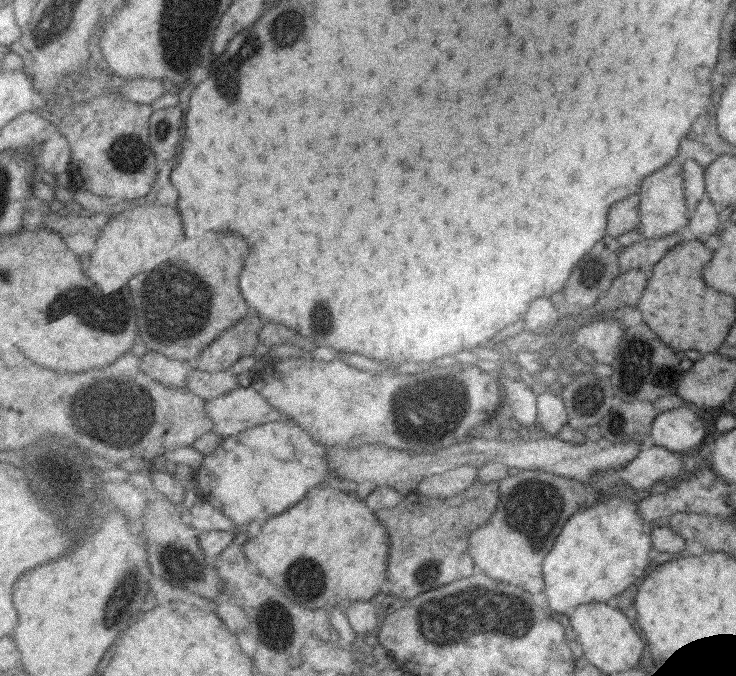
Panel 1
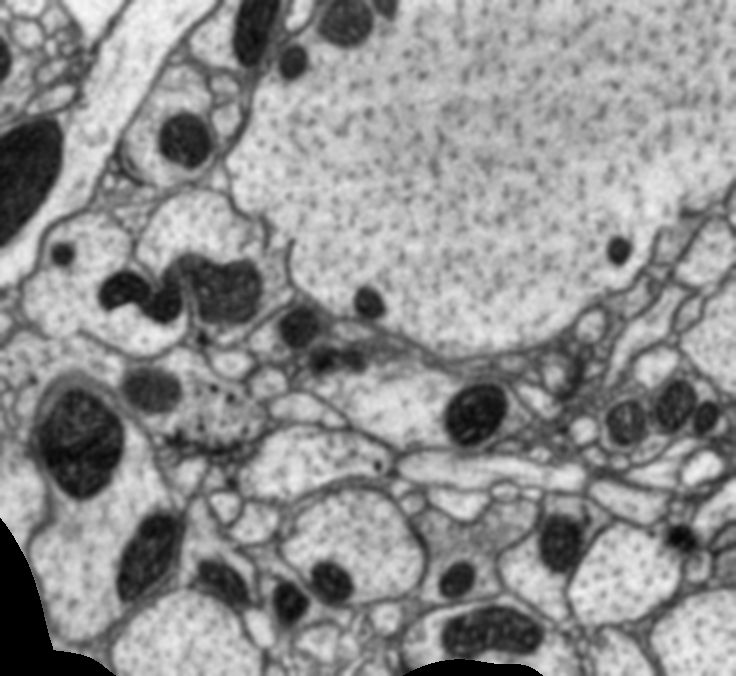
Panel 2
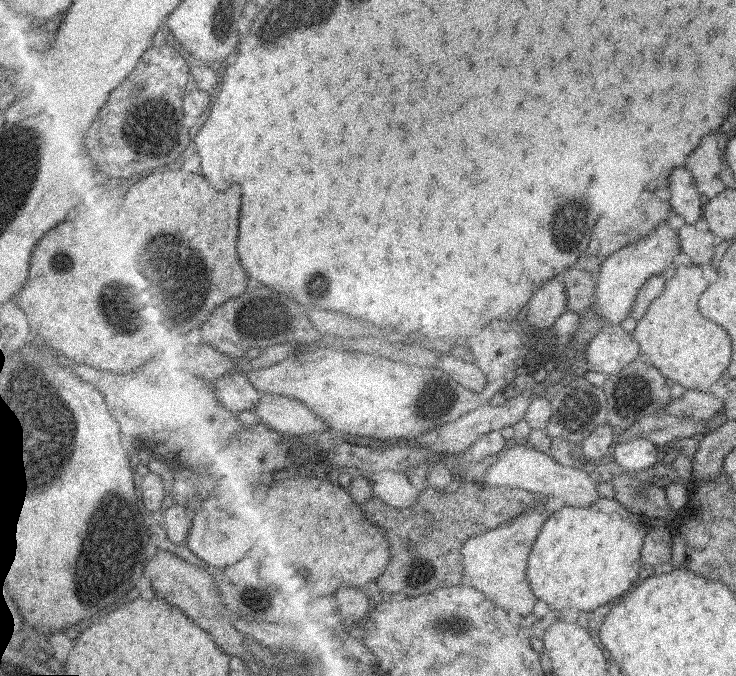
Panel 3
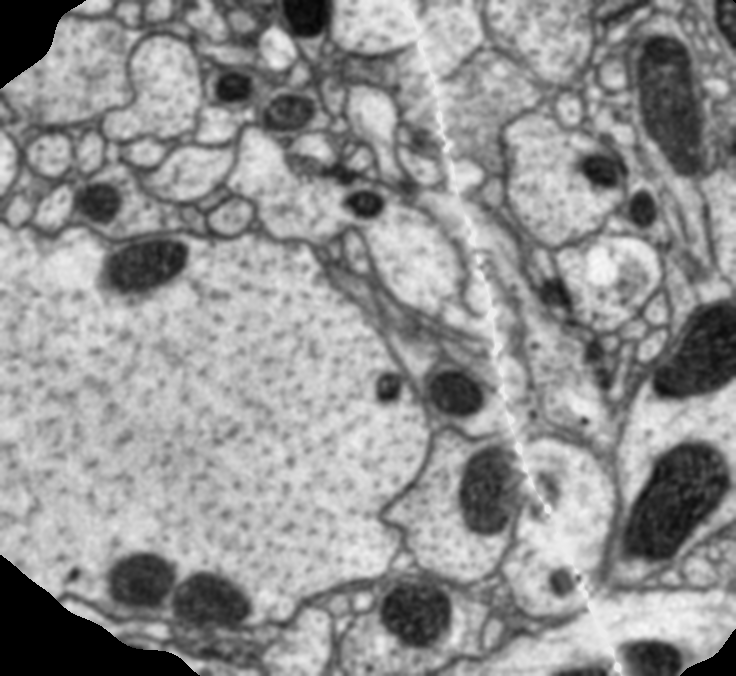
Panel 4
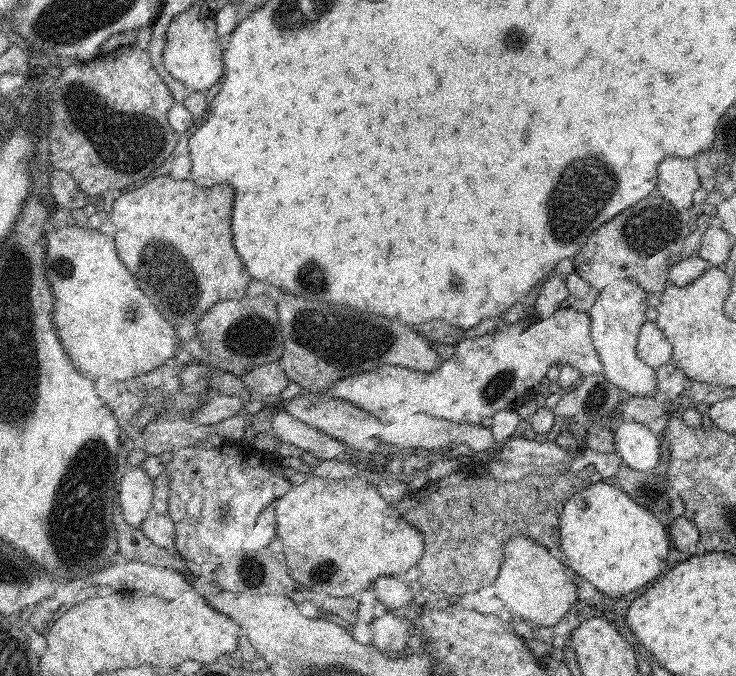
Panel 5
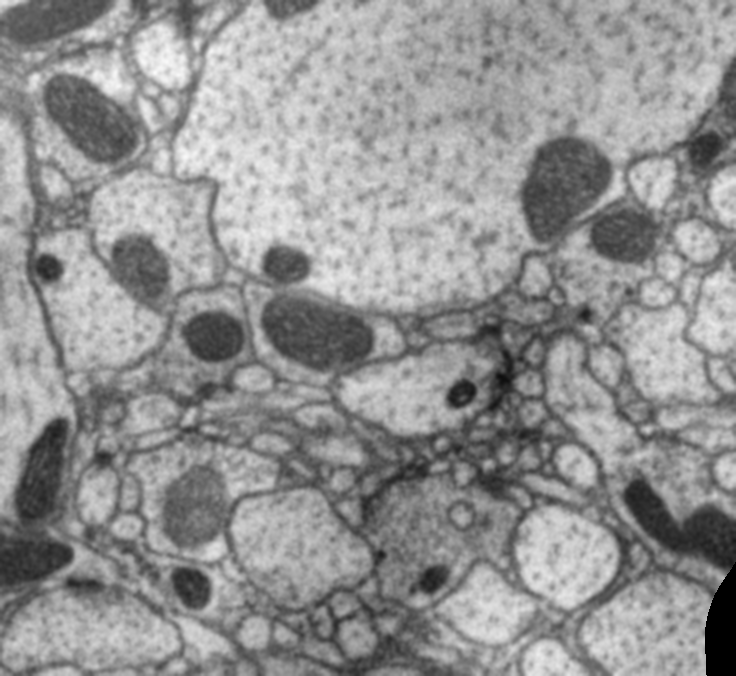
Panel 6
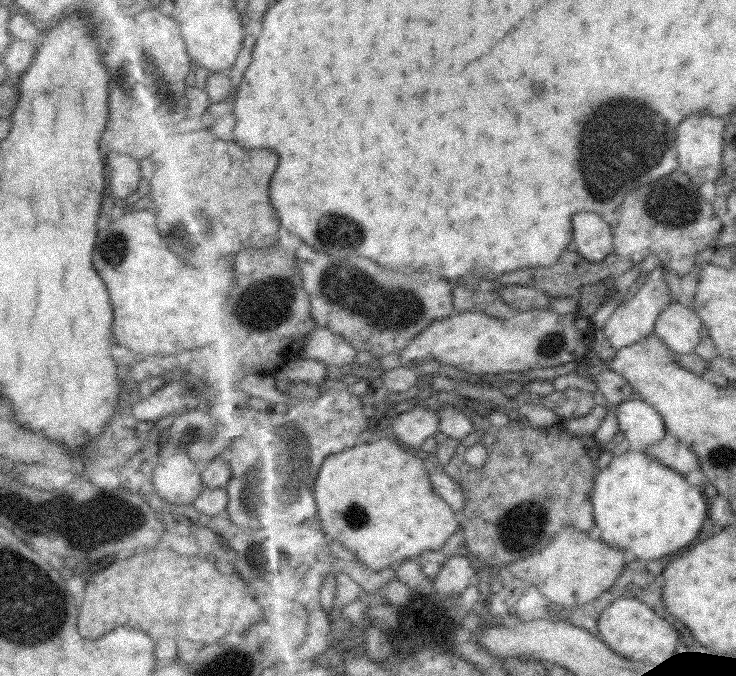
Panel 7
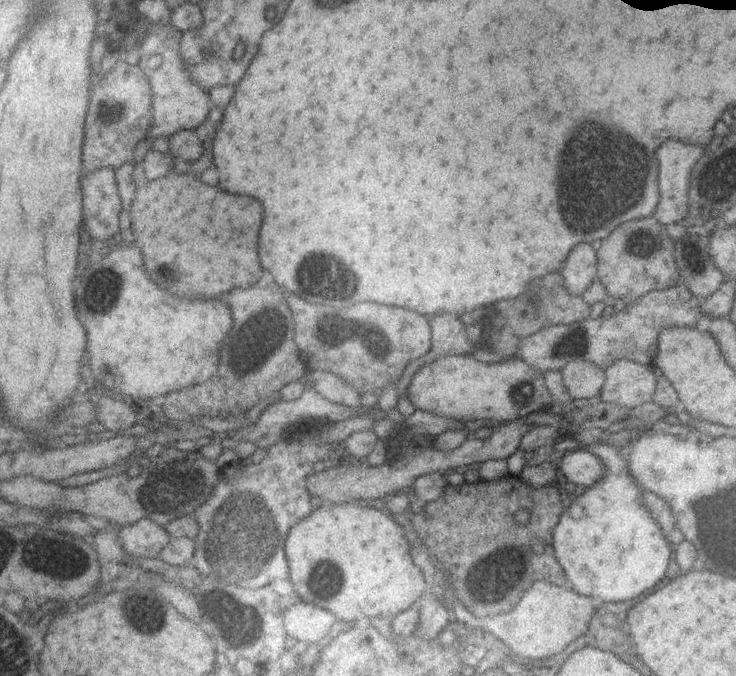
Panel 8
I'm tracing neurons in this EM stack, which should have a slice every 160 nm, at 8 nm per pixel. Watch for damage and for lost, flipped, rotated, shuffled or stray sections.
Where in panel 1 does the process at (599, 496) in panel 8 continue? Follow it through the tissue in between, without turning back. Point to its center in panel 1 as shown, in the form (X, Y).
(605, 549)

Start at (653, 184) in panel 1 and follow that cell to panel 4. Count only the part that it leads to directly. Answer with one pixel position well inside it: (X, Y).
(188, 173)

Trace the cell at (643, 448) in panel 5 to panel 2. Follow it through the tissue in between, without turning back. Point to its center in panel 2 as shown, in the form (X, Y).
(705, 465)

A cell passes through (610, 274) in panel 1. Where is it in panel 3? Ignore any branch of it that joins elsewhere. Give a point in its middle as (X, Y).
(580, 286)

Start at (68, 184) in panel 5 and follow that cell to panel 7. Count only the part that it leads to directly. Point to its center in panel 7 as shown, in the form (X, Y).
(127, 174)

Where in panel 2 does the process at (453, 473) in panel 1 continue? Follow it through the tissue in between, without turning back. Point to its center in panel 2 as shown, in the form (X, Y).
(467, 508)

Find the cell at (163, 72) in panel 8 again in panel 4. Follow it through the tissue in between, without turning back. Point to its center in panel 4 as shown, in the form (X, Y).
(300, 653)

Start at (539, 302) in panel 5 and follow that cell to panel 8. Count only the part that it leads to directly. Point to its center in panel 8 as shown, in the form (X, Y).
(579, 271)

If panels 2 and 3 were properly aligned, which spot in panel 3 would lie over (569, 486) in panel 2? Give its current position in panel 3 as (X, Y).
(517, 479)

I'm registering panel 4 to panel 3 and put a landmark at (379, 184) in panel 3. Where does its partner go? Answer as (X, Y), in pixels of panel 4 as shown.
(283, 413)

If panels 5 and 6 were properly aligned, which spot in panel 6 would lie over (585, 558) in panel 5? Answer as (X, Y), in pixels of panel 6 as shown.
(533, 580)

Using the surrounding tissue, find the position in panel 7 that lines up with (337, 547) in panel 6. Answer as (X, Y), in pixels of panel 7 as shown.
(417, 507)

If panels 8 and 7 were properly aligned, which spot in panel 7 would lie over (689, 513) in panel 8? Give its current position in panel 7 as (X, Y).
(728, 462)

